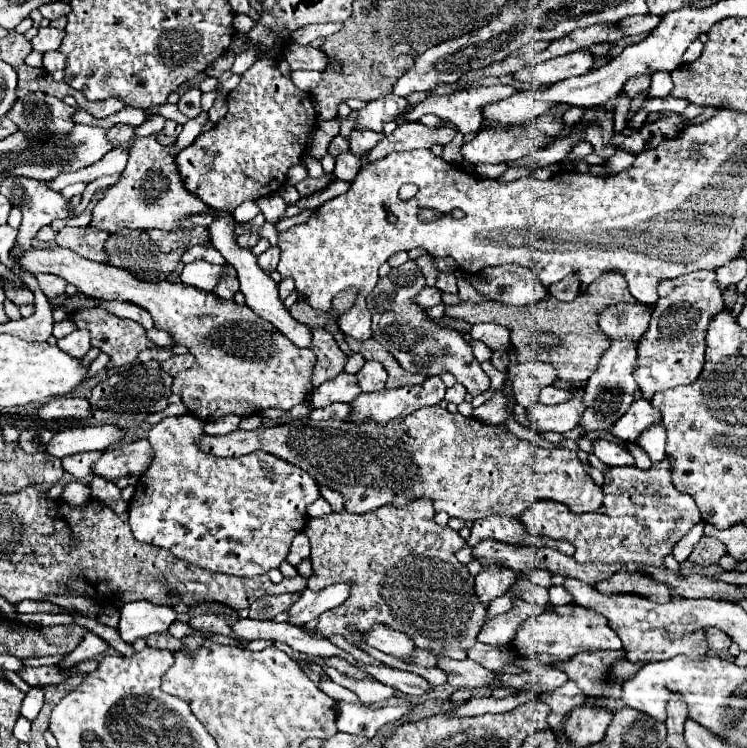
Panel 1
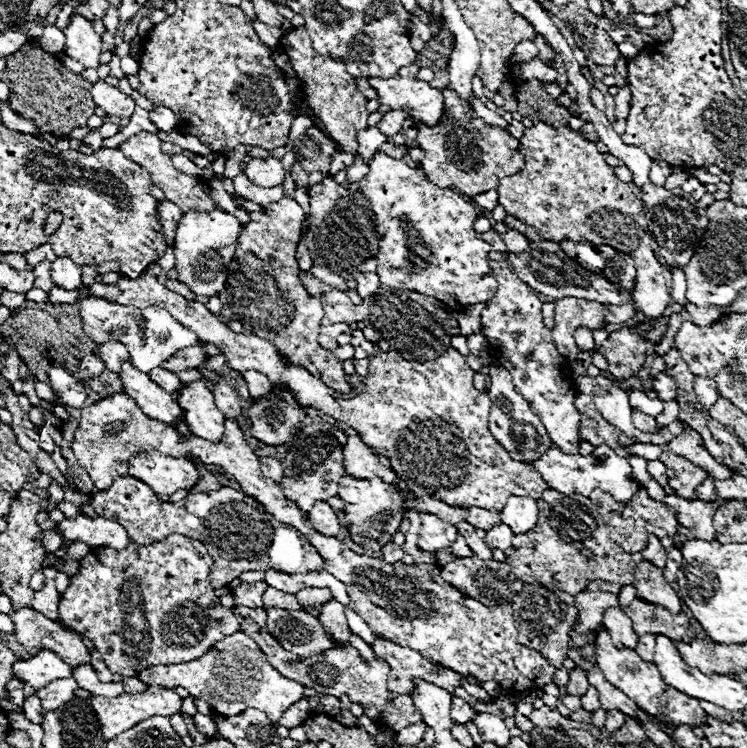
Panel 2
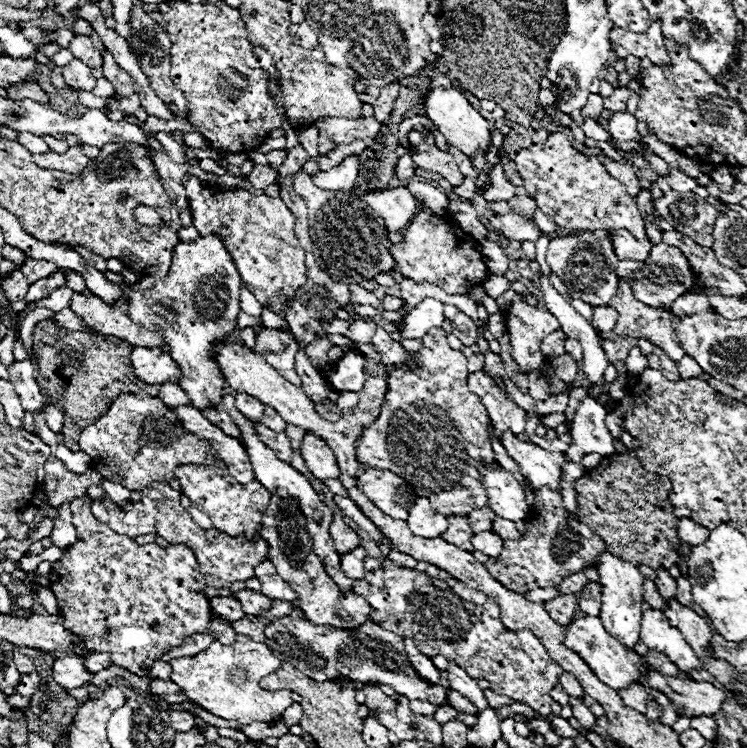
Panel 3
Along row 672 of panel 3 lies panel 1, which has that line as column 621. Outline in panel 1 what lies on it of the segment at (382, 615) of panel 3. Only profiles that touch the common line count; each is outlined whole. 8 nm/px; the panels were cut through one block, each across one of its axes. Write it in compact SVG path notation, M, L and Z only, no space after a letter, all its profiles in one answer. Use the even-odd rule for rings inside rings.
M668 458L652 464L650 470L610 468L606 474L604 504L590 514L570 514L560 502L536 502L524 510L518 520L534 536L566 540L574 544L578 562L646 562L664 568L664 556L672 554L674 544L698 524L700 510L690 496L674 490Z

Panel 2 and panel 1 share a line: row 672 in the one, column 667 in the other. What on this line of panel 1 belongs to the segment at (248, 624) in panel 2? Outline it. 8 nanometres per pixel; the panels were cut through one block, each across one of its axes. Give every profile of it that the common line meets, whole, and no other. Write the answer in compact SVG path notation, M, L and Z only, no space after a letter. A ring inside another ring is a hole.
M708 270L666 280L658 288L658 294L660 300L656 302L656 310L646 334L640 338L638 360L634 364L634 378L642 390L644 400L652 400L652 396L660 390L696 382L706 362L706 326L710 318L724 308L722 292L716 284L716 274Z

